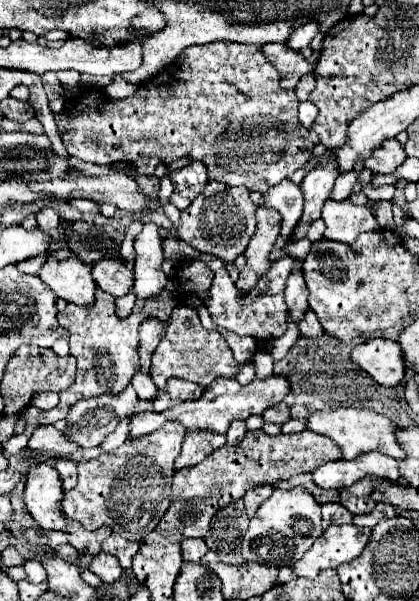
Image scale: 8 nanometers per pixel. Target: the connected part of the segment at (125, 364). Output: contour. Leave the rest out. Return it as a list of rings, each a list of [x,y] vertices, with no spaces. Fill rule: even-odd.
[[[170,279],[169,283],[164,287],[158,300],[137,299],[132,313],[128,318],[120,320],[116,316],[116,306],[114,306],[114,298],[110,294],[106,294],[104,290],[96,288],[98,298],[96,304],[92,304],[92,308],[80,308],[76,304],[68,304],[64,312],[58,312],[58,324],[68,332],[68,342],[70,342],[70,354],[78,360],[78,372],[76,372],[76,382],[60,392],[60,402],[56,408],[52,410],[40,410],[36,406],[28,406],[22,410],[22,420],[26,422],[26,430],[24,430],[24,438],[30,438],[32,432],[44,424],[54,424],[60,418],[68,416],[68,410],[72,408],[72,404],[76,400],[82,398],[94,398],[94,396],[102,396],[102,394],[118,394],[122,392],[130,378],[140,370],[140,362],[138,362],[138,326],[140,322],[144,322],[144,318],[148,316],[156,316],[160,318],[164,324],[168,324],[170,312],[174,306],[179,305],[178,296],[175,298],[176,288],[174,279]]]

